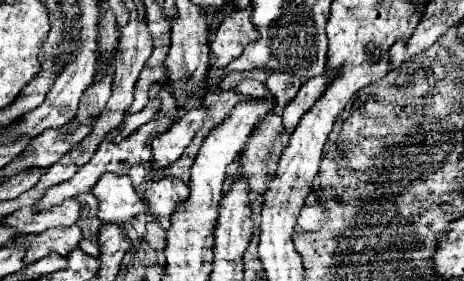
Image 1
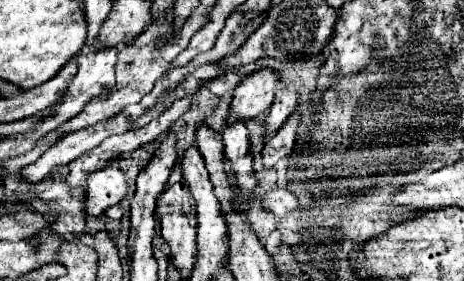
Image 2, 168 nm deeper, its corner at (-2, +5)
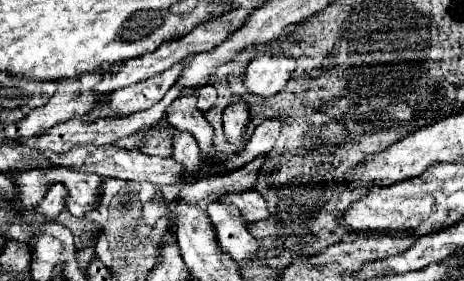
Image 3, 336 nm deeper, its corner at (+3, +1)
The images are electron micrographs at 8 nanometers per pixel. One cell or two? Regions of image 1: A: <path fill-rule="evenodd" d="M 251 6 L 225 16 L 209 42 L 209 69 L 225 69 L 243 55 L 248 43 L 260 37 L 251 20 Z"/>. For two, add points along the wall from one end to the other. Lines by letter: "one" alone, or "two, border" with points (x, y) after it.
A: one

